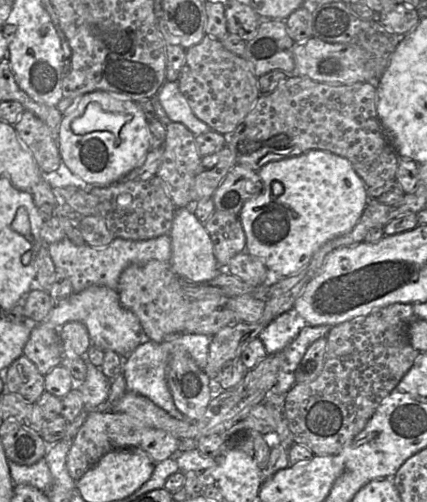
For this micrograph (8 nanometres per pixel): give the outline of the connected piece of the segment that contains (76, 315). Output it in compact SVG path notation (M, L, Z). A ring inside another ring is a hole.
M92 285L79 293L72 293L63 304L56 305L41 323L60 329L70 321L86 326L92 344L121 356L131 354L145 338L139 319L121 303L118 291L103 285Z

